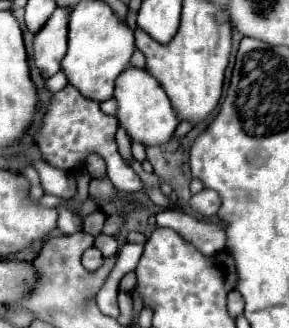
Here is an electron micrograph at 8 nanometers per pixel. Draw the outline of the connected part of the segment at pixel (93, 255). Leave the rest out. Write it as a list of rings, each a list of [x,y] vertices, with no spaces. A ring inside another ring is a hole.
[[[93,246],[84,252],[81,262],[85,269],[94,272],[103,265],[104,258],[101,252]]]

